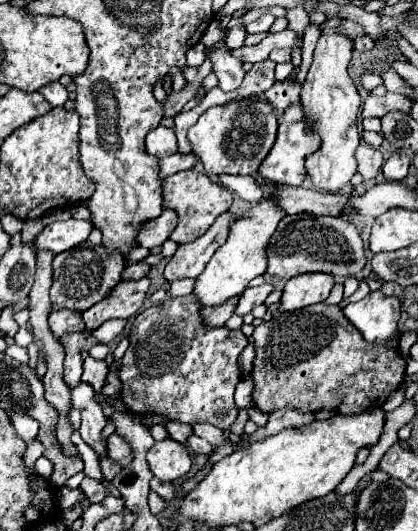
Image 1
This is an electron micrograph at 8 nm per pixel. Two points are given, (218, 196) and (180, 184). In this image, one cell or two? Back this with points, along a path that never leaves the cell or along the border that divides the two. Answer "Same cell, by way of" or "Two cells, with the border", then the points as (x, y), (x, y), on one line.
Same cell, by way of (196, 200)

